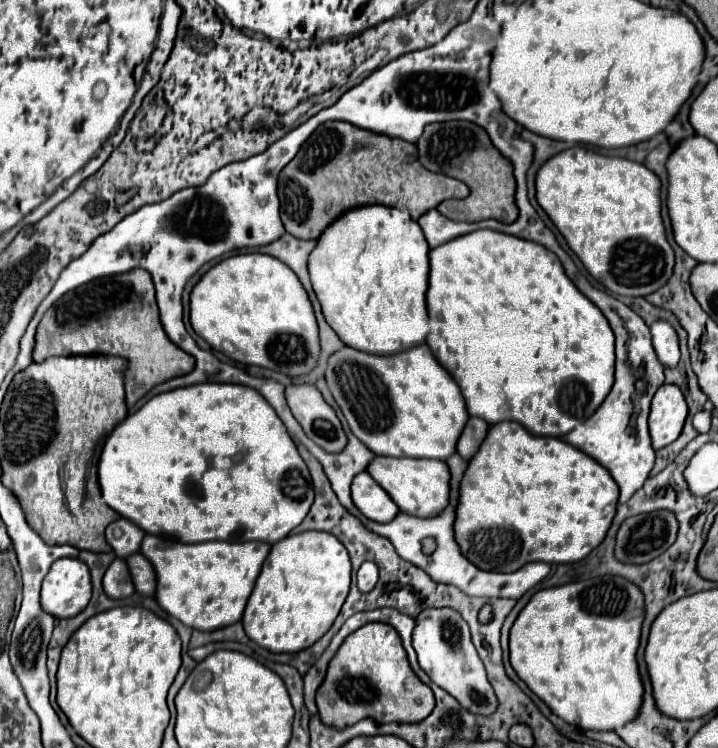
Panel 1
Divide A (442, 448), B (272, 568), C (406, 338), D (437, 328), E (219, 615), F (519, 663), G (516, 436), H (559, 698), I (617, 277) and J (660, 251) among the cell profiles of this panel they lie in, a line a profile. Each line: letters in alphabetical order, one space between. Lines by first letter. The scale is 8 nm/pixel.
A
B
C
D
E
F H
G
I J

